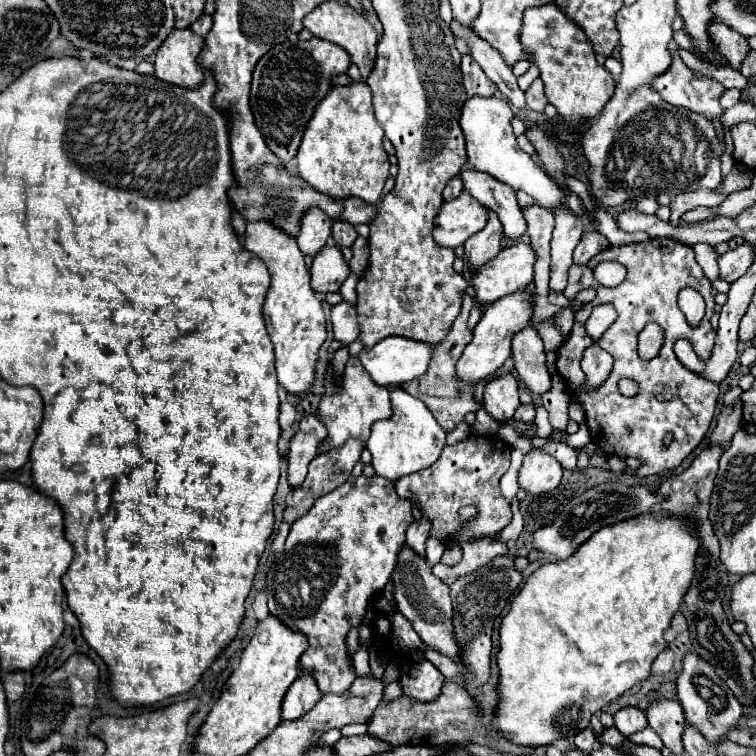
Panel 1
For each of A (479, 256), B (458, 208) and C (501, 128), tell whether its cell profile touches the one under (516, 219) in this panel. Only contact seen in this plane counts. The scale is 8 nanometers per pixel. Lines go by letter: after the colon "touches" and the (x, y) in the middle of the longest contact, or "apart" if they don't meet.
A: touches (499, 220)
B: touches (476, 199)
C: touches (493, 177)

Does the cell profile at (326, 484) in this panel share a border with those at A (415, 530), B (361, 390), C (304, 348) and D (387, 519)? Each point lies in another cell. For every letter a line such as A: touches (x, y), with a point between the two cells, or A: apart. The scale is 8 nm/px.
A: apart
B: touches (344, 443)
C: apart
D: touches (320, 496)

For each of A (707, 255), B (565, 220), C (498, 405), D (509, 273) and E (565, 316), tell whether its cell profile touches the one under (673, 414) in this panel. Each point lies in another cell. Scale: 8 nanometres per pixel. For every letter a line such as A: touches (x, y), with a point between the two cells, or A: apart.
A: touches (699, 265)
B: touches (567, 277)
C: apart
D: apart
E: touches (572, 326)

